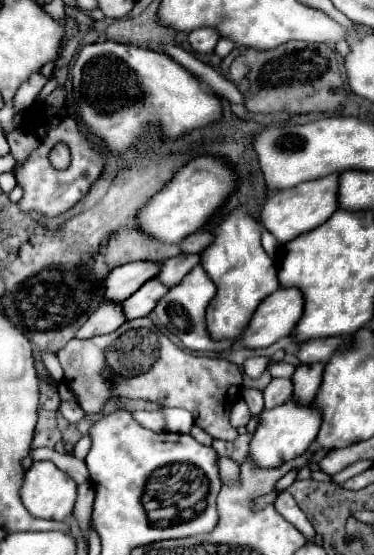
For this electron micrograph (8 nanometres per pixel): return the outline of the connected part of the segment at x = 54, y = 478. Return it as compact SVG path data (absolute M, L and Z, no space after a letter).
M35 461L23 475L19 495L35 517L65 521L73 513L77 485L53 461Z

